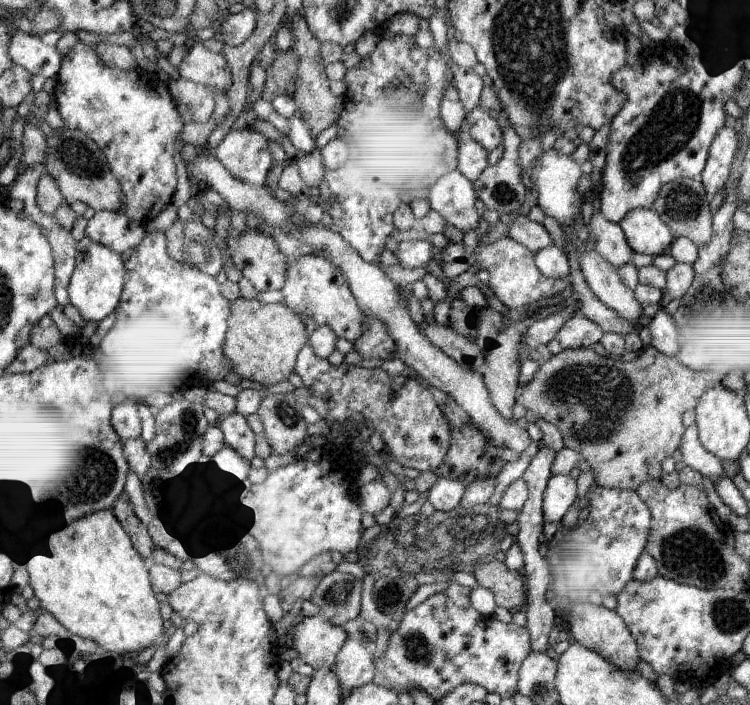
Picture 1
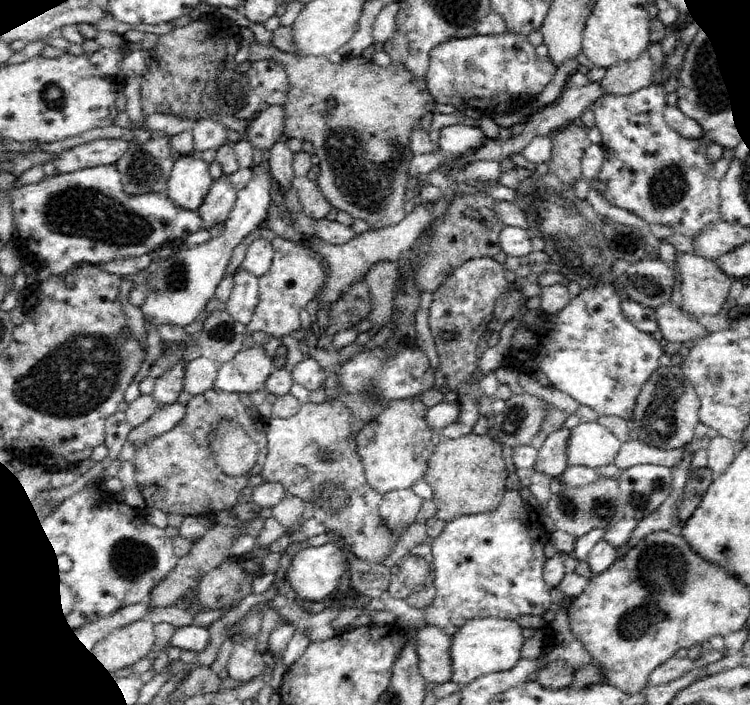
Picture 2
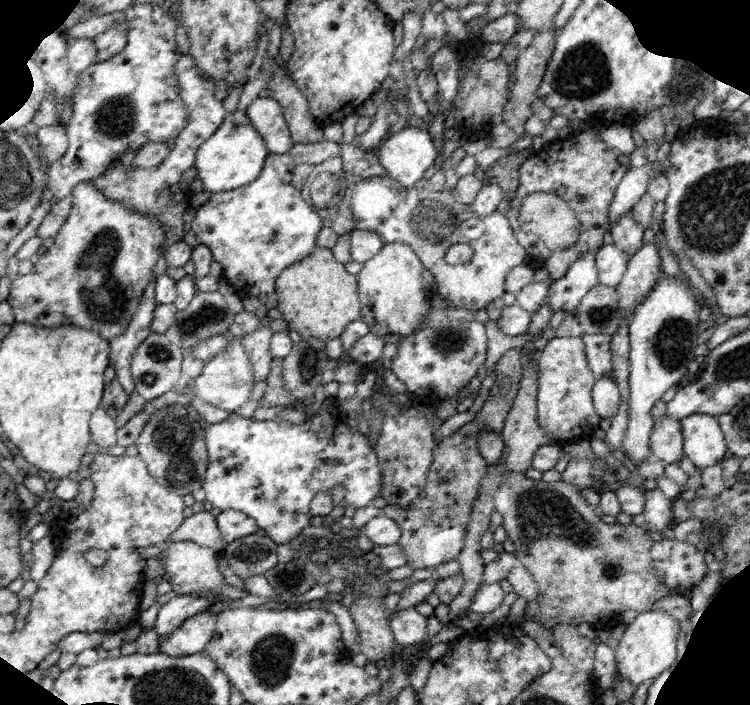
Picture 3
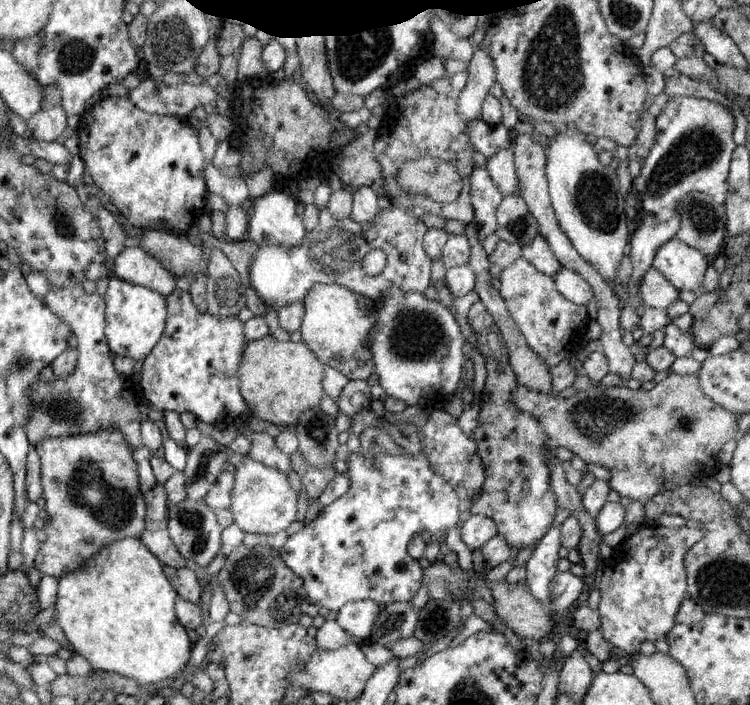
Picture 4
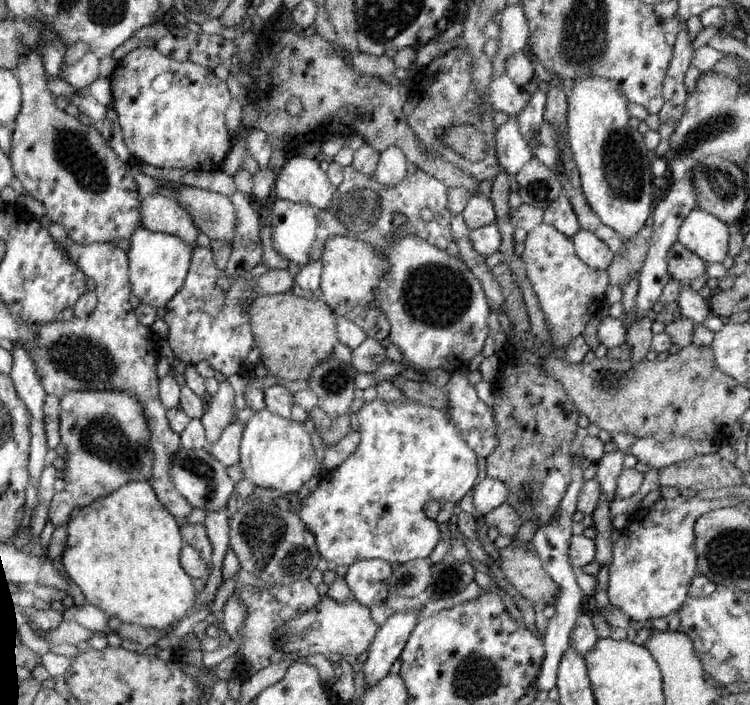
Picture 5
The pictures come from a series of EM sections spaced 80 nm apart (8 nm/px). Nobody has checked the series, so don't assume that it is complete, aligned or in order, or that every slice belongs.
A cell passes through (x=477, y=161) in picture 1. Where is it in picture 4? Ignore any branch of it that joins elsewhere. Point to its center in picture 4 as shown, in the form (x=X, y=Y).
(x=502, y=170)

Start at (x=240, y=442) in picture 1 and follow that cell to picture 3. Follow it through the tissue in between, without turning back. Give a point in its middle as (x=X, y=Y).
(x=257, y=346)

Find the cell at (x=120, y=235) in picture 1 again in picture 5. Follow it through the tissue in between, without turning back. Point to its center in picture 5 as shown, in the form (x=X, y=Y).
(x=161, y=214)

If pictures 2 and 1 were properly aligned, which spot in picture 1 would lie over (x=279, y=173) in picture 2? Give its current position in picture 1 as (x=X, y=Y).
(x=615, y=316)

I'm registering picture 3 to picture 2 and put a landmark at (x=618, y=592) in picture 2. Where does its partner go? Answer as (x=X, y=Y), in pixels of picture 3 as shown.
(x=132, y=266)

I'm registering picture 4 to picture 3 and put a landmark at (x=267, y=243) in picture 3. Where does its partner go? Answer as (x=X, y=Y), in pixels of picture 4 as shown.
(x=212, y=370)

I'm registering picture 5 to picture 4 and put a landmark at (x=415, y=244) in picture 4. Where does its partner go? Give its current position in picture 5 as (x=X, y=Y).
(x=437, y=206)

